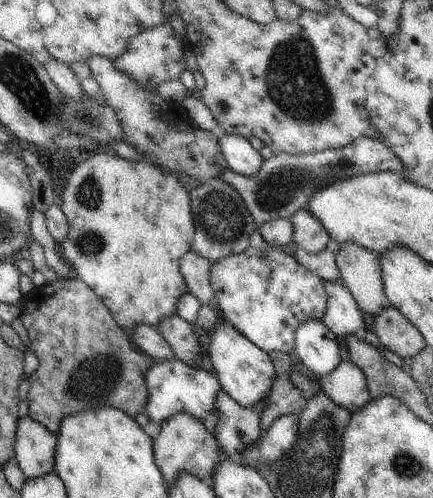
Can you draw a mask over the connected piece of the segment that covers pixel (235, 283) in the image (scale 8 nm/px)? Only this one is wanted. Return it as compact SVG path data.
M249 245L240 254L215 260L210 282L222 319L267 353L292 354L298 327L309 320L321 320L327 309L323 280L301 265L292 252L278 252L275 247L260 250Z

